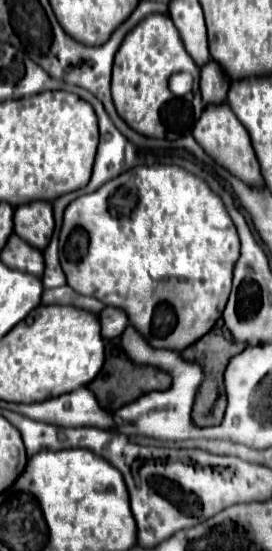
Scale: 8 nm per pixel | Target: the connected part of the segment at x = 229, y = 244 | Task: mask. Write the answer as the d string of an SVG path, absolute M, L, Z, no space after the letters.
M142 165L142 167L132 169L130 173L122 173L116 179L104 183L98 191L78 197L76 201L72 201L66 207L64 225L60 231L60 263L66 273L68 285L76 293L98 297L104 305L112 305L112 307L126 311L130 325L134 325L140 331L140 335L144 335L148 345L154 349L182 351L188 345L196 343L200 337L204 337L214 327L214 323L220 319L224 305L228 301L230 287L232 287L234 263L236 263L238 255L240 255L238 233L236 233L236 227L234 227L230 215L226 213L222 199L216 193L212 193L212 189L202 179L198 179L196 175L184 171L176 165Z

